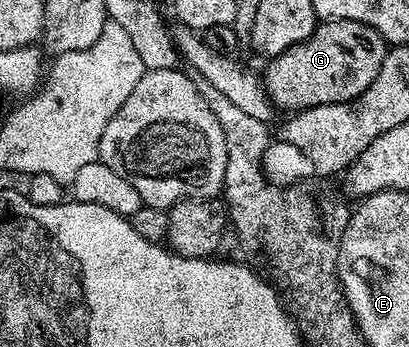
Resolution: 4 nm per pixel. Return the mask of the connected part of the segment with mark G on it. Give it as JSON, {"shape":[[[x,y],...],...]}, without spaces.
{"shape":[[[329,19],[317,26],[316,32],[306,41],[286,49],[280,55],[273,55],[267,60],[268,68],[262,71],[264,88],[270,97],[273,108],[280,107],[287,113],[305,111],[318,105],[330,105],[331,103],[345,103],[356,99],[378,77],[378,69],[382,69],[382,61],[390,50],[389,44],[370,25],[350,21],[349,19]]]}

